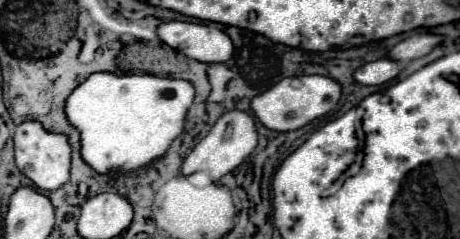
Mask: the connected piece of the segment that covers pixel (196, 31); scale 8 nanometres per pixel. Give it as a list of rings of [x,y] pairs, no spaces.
[[[162,22],[156,32],[164,44],[198,62],[226,62],[234,50],[228,34],[214,24]]]

